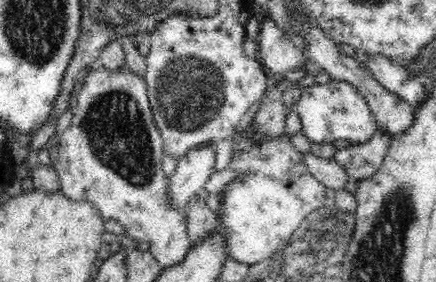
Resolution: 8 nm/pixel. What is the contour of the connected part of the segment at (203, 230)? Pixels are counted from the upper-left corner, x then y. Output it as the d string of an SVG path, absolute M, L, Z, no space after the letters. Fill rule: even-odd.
M194 198L186 207L188 218L188 239L191 247L198 246L202 239L212 236L219 226L217 214L208 208L205 200Z

